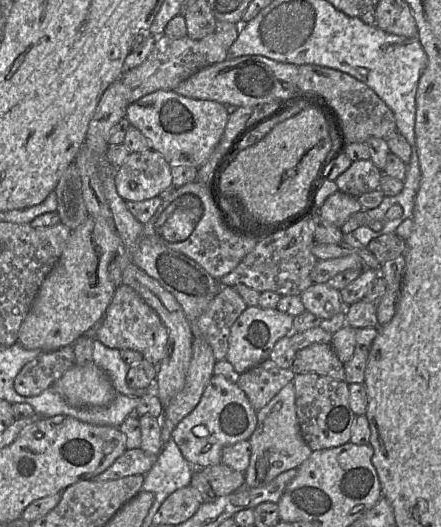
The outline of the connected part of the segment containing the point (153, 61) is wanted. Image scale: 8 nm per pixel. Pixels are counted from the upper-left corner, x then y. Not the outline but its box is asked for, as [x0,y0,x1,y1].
[121,33,227,102]

